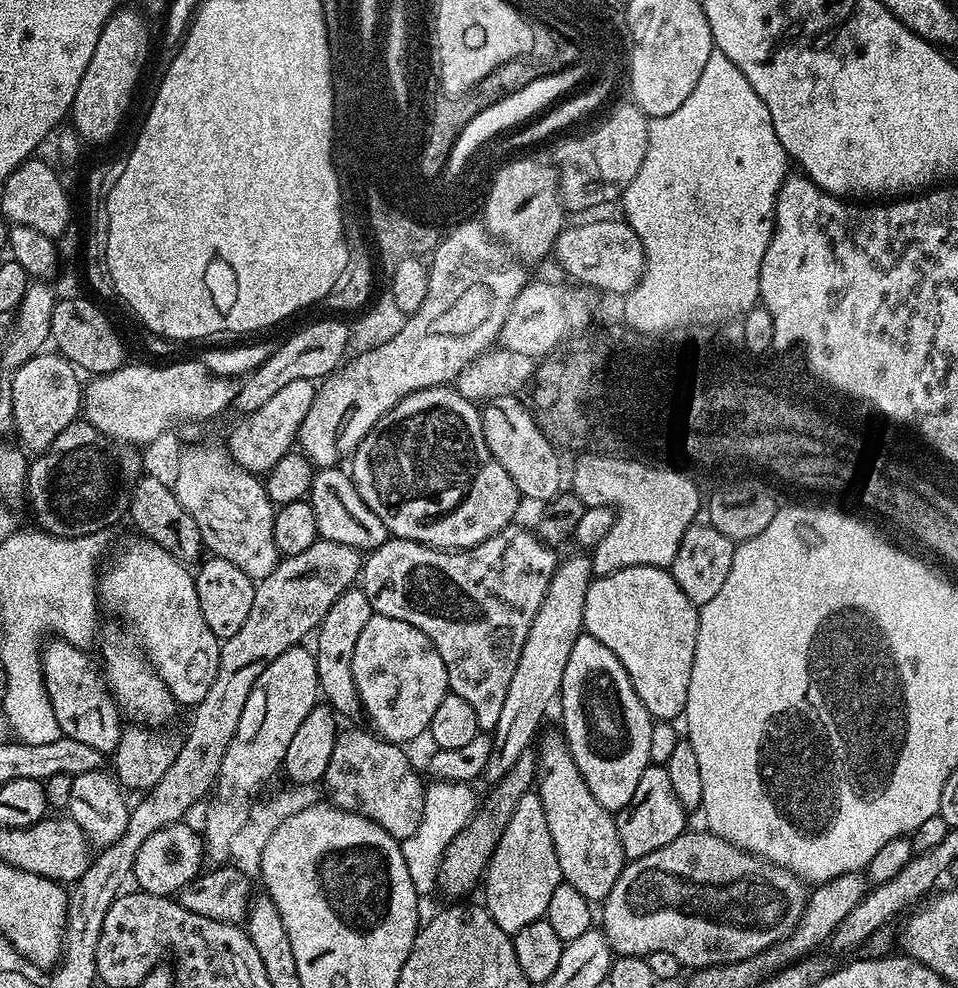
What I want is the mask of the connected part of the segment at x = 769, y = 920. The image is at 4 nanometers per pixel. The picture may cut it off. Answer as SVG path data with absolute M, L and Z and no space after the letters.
M686 830L674 842L666 842L662 850L625 863L614 890L602 901L602 931L616 956L647 958L654 950L666 950L685 969L718 968L721 964L742 962L785 940L804 916L809 895L805 881L790 870L743 852L710 831Z

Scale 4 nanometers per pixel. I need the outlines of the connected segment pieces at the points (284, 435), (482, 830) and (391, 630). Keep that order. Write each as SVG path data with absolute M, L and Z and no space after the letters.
M300 380L289 382L278 394L270 398L268 402L253 412L245 415L240 421L241 424L237 426L232 432L232 437L226 440L226 447L228 453L232 456L233 461L239 464L245 471L253 474L266 474L278 462L278 458L282 458L287 452L293 451L294 445L298 440L298 433L300 431L300 423L306 418L306 410L310 410L310 406L316 397L317 385L311 380Z
M529 750L506 770L506 774L501 780L495 781L492 796L483 797L482 806L477 807L473 814L471 822L466 825L450 842L446 854L440 863L440 872L436 875L436 882L439 891L444 891L448 896L462 896L464 898L467 892L477 891L481 883L484 870L488 867L488 860L494 854L498 846L498 838L502 838L502 830L506 830L506 822L510 822L510 814L514 814L514 806L522 802L525 794L533 791L536 783L536 752Z
M373 614L370 622L366 622L362 635L358 638L358 646L354 646L352 677L358 690L363 715L372 719L371 727L376 735L401 746L408 746L411 740L418 739L420 735L423 737L427 733L442 698L450 694L448 671L434 642L430 642L430 638L426 638L426 634L418 630L418 626L410 626L410 622L401 622L399 618Z

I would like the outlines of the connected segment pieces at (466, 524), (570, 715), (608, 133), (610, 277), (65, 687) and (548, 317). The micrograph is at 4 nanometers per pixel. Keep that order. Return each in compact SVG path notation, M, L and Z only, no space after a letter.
M455 387L427 388L402 398L402 402L398 402L390 409L377 422L374 430L370 430L370 434L366 434L366 438L362 438L362 442L350 457L350 465L352 464L350 475L358 494L362 494L362 502L366 502L366 506L370 506L370 510L374 510L374 514L378 514L378 518L382 518L385 528L395 539L413 540L419 544L429 544L432 548L445 550L473 548L478 542L496 535L497 532L501 532L505 526L517 519L516 511L519 510L520 504L522 505L520 491L514 486L514 478L510 478L510 474L506 474L506 470L502 470L502 466L496 461L494 454L490 454L490 446L486 446L486 438L482 430L480 413L481 409L473 401L466 399L457 392Z
M581 634L570 650L566 674L558 697L560 716L564 719L562 735L568 741L570 754L590 786L590 794L602 802L607 812L621 812L634 798L634 789L642 779L642 770L652 763L650 730L654 718L642 706L622 662L598 642L598 638Z
M620 104L593 132L580 136L577 140L568 140L563 156L564 193L569 207L567 211L584 212L587 208L596 208L599 204L608 204L611 200L619 201L626 186L634 182L634 174L642 167L642 158L646 158L648 145L649 117L635 104Z
M623 218L588 220L573 228L564 226L556 236L555 256L557 262L576 279L573 281L589 289L596 288L601 293L633 289L644 273L642 242Z
M49 639L40 654L46 694L62 736L74 738L74 742L82 742L85 746L94 746L94 750L99 752L112 754L120 741L122 712L116 707L116 700L104 682L97 661L88 660L88 655L85 649L70 642Z
M535 280L525 284L518 298L514 298L514 306L510 314L506 314L498 340L505 349L540 358L552 352L568 337L583 333L593 323L594 304L592 300L588 301L589 293L583 287L567 288L564 284Z

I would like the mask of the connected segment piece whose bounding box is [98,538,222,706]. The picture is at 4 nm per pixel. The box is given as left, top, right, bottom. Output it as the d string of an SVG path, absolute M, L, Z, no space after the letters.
M135 538L108 565L103 565L98 576L98 600L101 600L112 612L117 612L138 635L142 641L144 655L152 667L166 682L177 705L195 706L206 698L210 685L214 682L214 674L218 674L218 658L221 641L206 626L206 618L202 618L202 606L198 606L198 590L193 573L153 540Z

